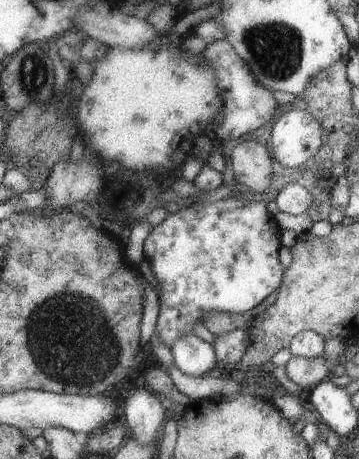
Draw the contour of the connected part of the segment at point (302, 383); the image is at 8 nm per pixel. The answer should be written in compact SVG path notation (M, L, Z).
M323 353L309 359L291 355L284 364L285 375L306 393L330 376L331 372L325 366L323 358Z

